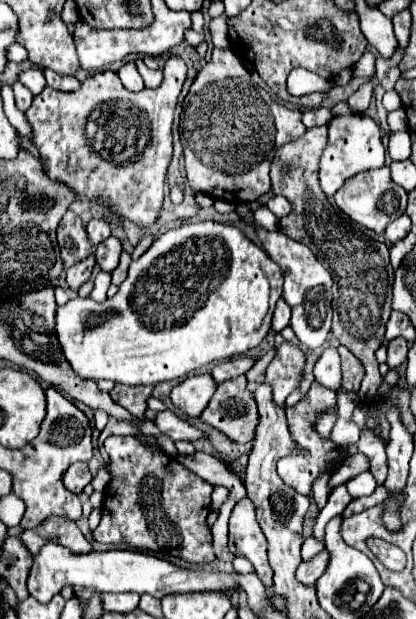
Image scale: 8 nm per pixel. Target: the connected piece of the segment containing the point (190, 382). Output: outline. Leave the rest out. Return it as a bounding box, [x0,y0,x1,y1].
[170,372,218,418]

